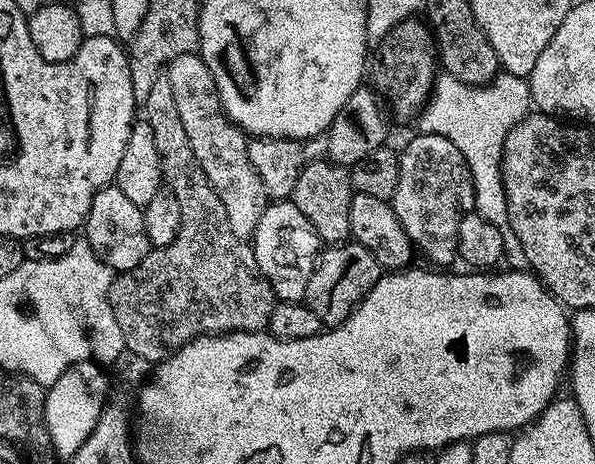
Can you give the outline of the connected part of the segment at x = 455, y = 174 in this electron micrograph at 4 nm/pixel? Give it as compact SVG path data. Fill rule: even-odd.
M416 133L414 137L399 154L397 192L390 204L412 247L418 253L420 250L432 267L447 268L451 261L456 261L459 252L457 228L461 228L463 217L475 209L473 176L453 140L436 134Z

